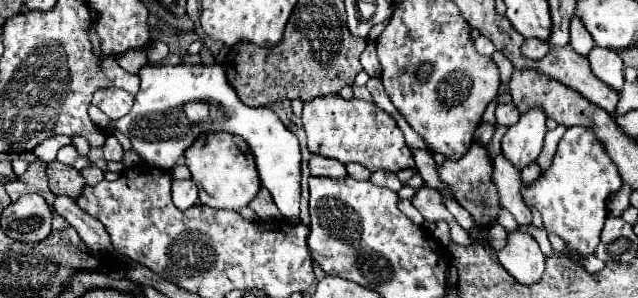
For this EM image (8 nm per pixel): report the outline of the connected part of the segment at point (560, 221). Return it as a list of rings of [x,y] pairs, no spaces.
[[[572,126],[562,136],[550,168],[534,182],[522,184],[522,198],[528,208],[536,208],[542,214],[546,232],[554,232],[566,242],[566,250],[572,252],[570,260],[582,266],[582,260],[598,248],[598,238],[608,216],[608,198],[620,188],[622,178],[618,168],[606,156],[606,148],[598,142],[598,136],[590,128]]]

